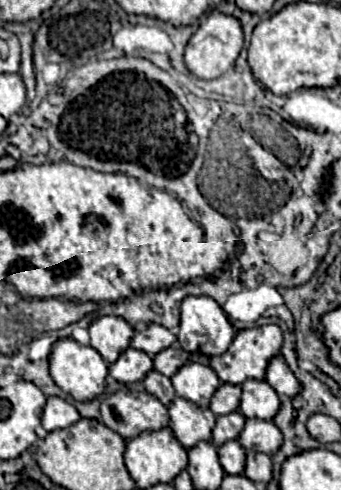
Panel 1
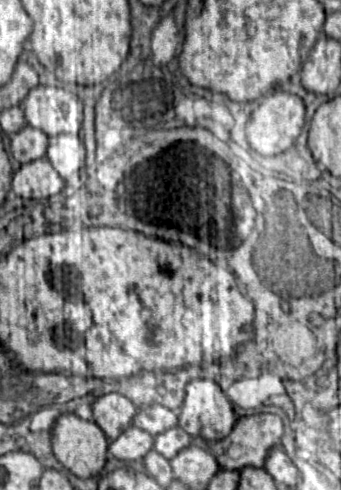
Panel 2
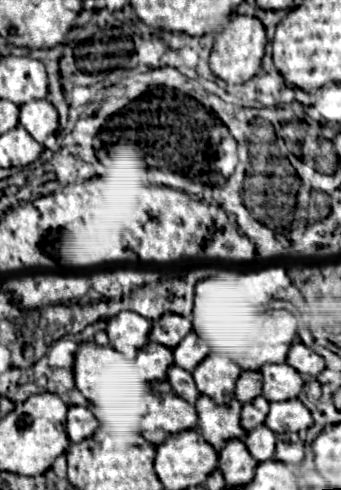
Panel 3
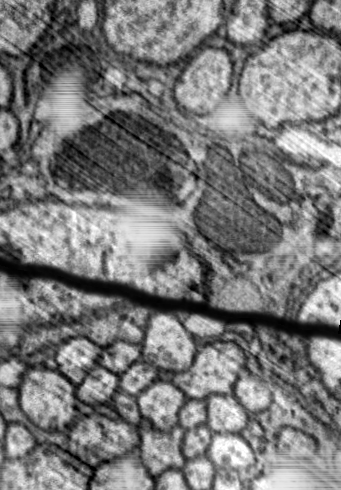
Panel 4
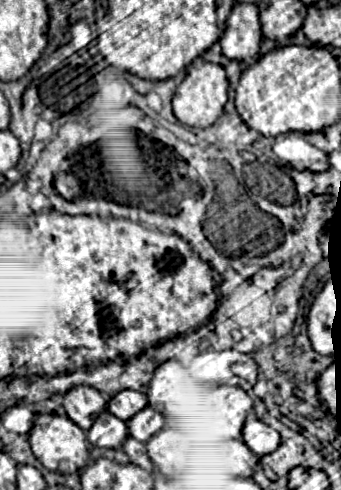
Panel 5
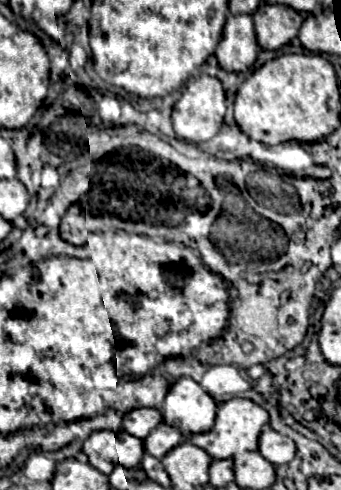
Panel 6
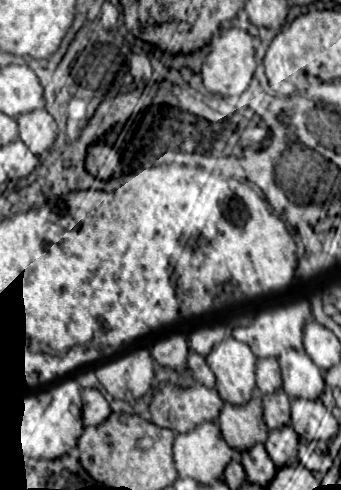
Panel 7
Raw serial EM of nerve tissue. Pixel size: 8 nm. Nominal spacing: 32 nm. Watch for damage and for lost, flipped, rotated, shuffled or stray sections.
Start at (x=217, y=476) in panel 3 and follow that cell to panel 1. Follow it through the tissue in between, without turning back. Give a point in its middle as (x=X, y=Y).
(x=183, y=483)

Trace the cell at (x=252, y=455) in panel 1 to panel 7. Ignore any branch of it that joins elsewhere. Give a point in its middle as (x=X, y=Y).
(x=315, y=457)

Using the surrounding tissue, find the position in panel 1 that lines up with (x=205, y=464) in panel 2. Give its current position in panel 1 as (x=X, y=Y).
(x=208, y=381)

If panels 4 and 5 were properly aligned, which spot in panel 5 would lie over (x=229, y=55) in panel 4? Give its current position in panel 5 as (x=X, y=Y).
(x=225, y=70)

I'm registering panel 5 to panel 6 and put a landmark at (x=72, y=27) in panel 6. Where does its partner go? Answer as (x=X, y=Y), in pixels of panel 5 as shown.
(x=77, y=8)

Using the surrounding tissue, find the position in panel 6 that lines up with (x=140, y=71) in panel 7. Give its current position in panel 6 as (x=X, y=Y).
(x=109, y=114)

